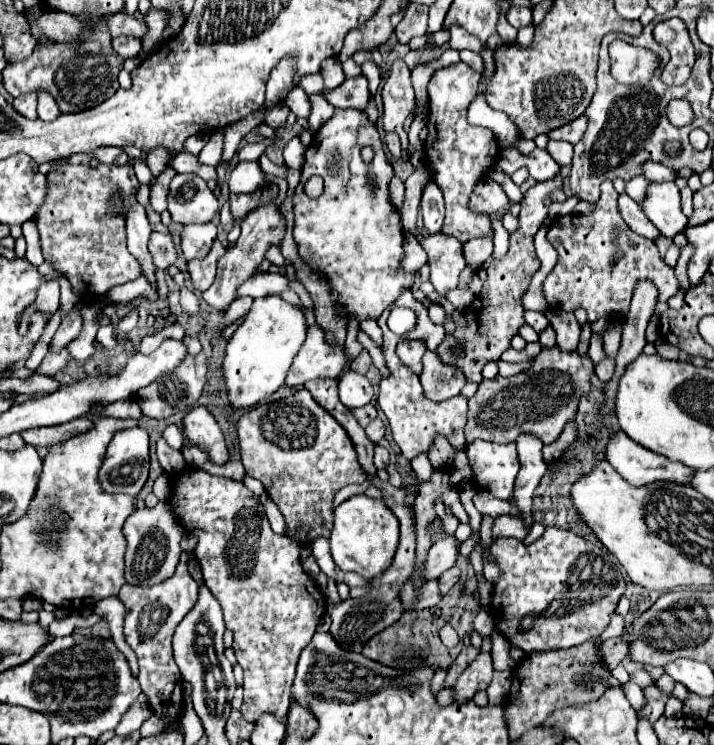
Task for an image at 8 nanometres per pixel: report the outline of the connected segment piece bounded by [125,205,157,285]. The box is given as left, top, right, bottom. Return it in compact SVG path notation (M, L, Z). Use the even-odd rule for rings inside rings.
M135 205L135 209L131 209L131 213L127 213L127 247L129 251L137 257L137 261L143 267L143 275L153 283L155 283L155 265L151 263L151 253L147 249L147 241L151 235L151 227L147 221L147 213L145 207Z

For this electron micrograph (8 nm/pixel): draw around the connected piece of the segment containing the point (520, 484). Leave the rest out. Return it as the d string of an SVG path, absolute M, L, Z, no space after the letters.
M523 433L517 437L515 443L521 461L521 471L515 481L515 503L521 511L521 519L527 525L533 525L533 517L531 517L533 491L537 489L541 477L547 471L547 463L541 453L543 441L539 441L539 437L531 437L531 433Z

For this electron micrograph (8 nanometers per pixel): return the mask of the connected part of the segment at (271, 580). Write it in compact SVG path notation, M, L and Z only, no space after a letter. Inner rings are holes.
M185 469L181 477L173 481L169 505L185 531L193 533L199 539L195 557L201 563L205 585L219 601L227 629L233 631L233 651L237 663L243 669L245 693L241 713L245 721L255 723L263 713L285 719L291 703L291 685L297 659L315 635L315 629L325 615L325 597L317 591L313 579L301 567L301 547L291 539L273 533L259 497L253 495L241 481L215 477L205 471Z

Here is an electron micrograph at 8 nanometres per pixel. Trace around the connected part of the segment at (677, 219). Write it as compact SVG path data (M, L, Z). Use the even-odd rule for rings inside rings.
M651 183L641 209L663 237L673 239L687 229L687 217L681 211L681 195L675 183Z

